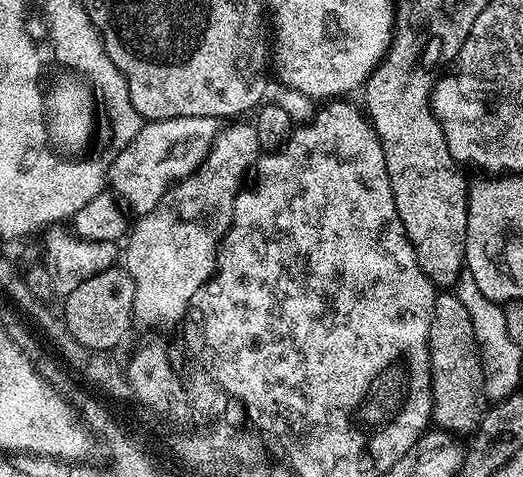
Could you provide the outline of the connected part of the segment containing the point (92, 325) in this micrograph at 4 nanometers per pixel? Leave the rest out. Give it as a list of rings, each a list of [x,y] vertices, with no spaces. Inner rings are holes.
[[[112,267],[105,271],[97,271],[97,275],[92,275],[90,279],[85,279],[85,283],[80,283],[72,293],[66,294],[63,305],[63,317],[67,320],[67,329],[75,336],[75,341],[79,345],[84,345],[84,350],[97,351],[93,349],[111,349],[114,345],[119,345],[127,337],[127,332],[131,329],[131,317],[136,316],[135,312],[135,284],[126,268]]]

